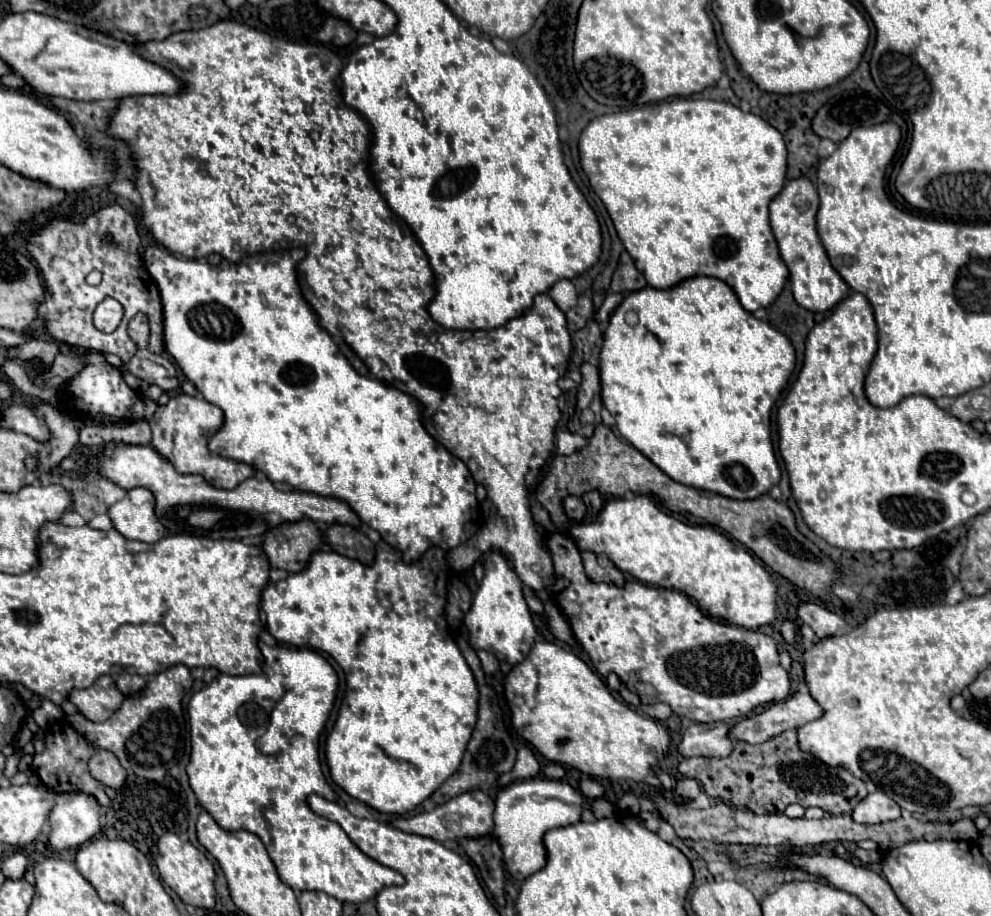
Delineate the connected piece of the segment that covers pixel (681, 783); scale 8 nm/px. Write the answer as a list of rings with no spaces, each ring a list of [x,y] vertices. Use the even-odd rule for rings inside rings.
[[[681,777],[681,779],[677,781],[675,793],[677,793],[677,795],[681,795],[683,799],[697,799],[697,797],[699,797],[699,793],[701,793],[701,785],[699,785],[695,779]]]

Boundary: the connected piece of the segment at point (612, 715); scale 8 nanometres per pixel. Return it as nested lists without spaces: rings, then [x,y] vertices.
[[[535,643],[529,657],[513,667],[505,679],[505,697],[511,709],[511,721],[517,733],[527,739],[543,757],[549,761],[575,767],[597,779],[631,779],[649,785],[659,785],[659,779],[653,775],[655,763],[667,755],[671,745],[671,735],[667,727],[659,721],[639,715],[631,707],[619,703],[601,681],[601,677],[573,651],[567,651],[555,643]]]

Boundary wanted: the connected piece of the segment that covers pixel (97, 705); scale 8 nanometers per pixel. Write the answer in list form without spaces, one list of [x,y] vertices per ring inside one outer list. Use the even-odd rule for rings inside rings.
[[[111,675],[99,677],[87,689],[73,689],[69,693],[69,701],[89,719],[89,721],[105,721],[111,717],[123,703],[125,695],[117,689]]]

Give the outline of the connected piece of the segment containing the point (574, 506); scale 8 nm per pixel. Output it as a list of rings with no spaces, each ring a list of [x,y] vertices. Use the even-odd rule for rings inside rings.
[[[567,497],[565,499],[565,513],[567,513],[567,517],[571,521],[581,523],[585,519],[585,515],[587,515],[587,505],[583,503],[581,497]]]

